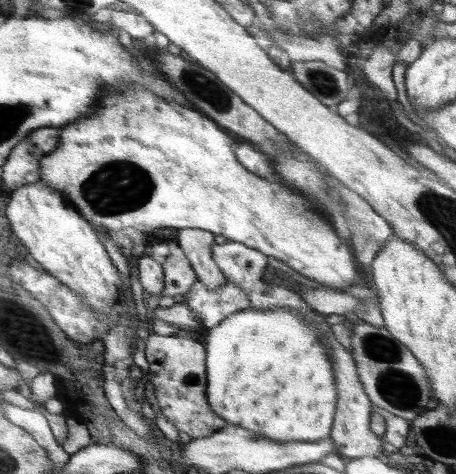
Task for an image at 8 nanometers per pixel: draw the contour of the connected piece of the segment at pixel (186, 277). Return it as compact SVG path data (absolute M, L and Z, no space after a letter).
M172 256L166 262L166 289L164 289L164 296L186 295L194 287L194 284L198 282L198 279L198 273L188 257Z

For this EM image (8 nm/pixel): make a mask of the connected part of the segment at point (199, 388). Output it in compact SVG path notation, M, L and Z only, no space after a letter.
M182 330L168 336L156 333L147 341L146 355L150 362L147 380L150 392L156 395L166 416L192 439L213 436L229 425L228 420L219 416L209 402L208 352L207 345L199 342L193 334L186 334Z

